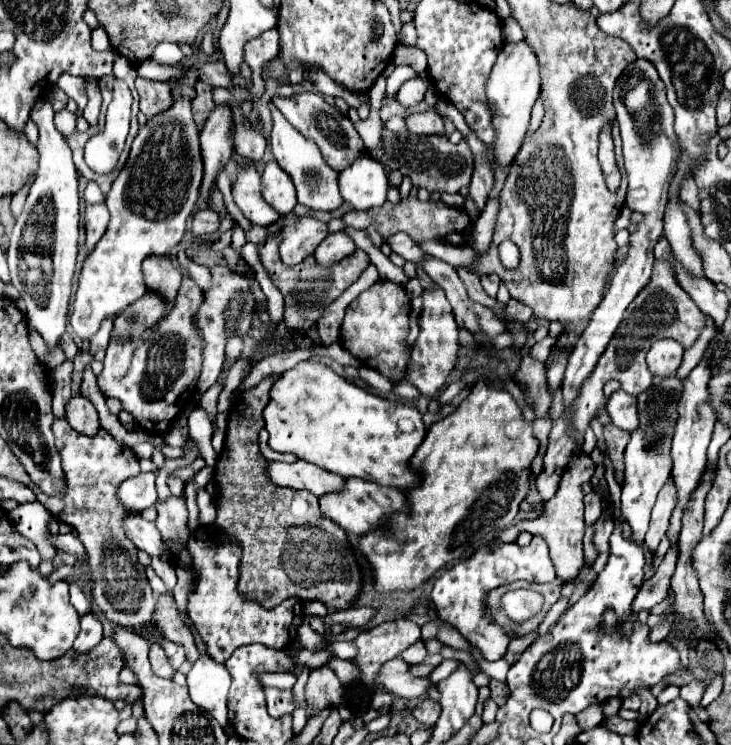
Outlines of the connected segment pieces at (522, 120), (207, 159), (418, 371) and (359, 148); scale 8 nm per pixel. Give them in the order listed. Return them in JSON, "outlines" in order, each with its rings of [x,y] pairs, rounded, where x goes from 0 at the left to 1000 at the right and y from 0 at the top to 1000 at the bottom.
{"outlines":[[[[691,59],[688,67],[680,75],[680,83],[672,94],[672,102],[663,115],[663,129],[669,148],[674,153],[674,174],[677,174],[677,188],[672,193],[672,209],[674,209],[674,223],[677,226],[691,226],[702,217],[707,201],[715,193],[718,177],[724,172],[724,158],[726,158],[726,145],[732,134],[737,132],[737,86],[732,70],[718,59]]],[[[297,140],[275,174],[275,207],[278,207],[278,217],[280,217],[275,266],[286,263],[286,252],[297,242],[297,231],[319,209],[319,183],[313,183],[316,164],[319,161],[316,161],[313,142]]],[[[590,381],[590,387],[579,389],[579,411],[573,421],[573,451],[562,467],[562,481],[557,489],[554,507],[579,532],[595,532],[603,523],[603,518],[609,518],[609,510],[625,486],[625,470],[628,470],[625,435],[620,427],[617,408],[611,405],[609,392],[603,392],[598,381]]],[[[425,123],[401,126],[398,132],[379,132],[376,129],[373,140],[379,142],[379,148],[390,156],[390,161],[406,177],[412,177],[417,185],[425,185],[436,196],[442,212],[447,215],[447,220],[453,226],[458,226],[458,231],[469,231],[472,226],[477,226],[477,220],[483,220],[488,212],[494,212],[499,207],[497,188],[488,180],[488,174],[480,166],[480,161],[472,158],[458,142],[453,142],[450,137],[445,137],[442,129],[425,126]]]]}

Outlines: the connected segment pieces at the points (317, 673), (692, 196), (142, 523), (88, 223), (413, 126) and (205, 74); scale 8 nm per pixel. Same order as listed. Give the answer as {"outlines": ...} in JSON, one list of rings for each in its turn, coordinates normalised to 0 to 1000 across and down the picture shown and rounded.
{"outlines":[[[[450,894],[431,897],[423,905],[420,921],[417,921],[417,937],[420,937],[420,966],[425,966],[431,958],[450,948],[464,948],[475,942],[475,923],[464,915],[461,905]]],[[[940,239],[940,242],[937,242],[937,247],[934,247],[934,252],[932,252],[932,268],[934,268],[940,277],[945,277],[945,279],[951,282],[951,287],[959,285],[959,282],[956,282],[956,258],[953,258],[953,250],[951,250],[948,239]]],[[[185,690],[171,698],[171,711],[174,711],[174,722],[190,738],[198,738],[201,744],[218,746],[218,749],[228,741],[223,733],[223,725],[220,725],[220,714],[215,711],[212,701],[201,701],[190,690]]],[[[127,274],[116,282],[116,306],[119,306],[119,336],[124,338],[135,319],[144,314],[149,301],[149,282],[144,274]]],[[[592,148],[560,153],[554,156],[554,166],[557,166],[557,174],[565,180],[606,180],[609,177],[606,158]]],[[[289,81],[289,83],[278,83],[272,86],[272,105],[278,110],[283,110],[286,115],[313,115],[313,91],[308,91],[305,83]]]]}

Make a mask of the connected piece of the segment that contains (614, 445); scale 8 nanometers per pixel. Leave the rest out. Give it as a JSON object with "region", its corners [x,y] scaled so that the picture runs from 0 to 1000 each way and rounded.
{"region":[[[841,569],[828,572],[828,599],[830,599],[830,612],[841,628],[841,644],[847,652],[852,650],[852,634],[855,634],[855,620],[852,620],[852,607],[855,599],[860,596],[860,580],[844,574]]]}

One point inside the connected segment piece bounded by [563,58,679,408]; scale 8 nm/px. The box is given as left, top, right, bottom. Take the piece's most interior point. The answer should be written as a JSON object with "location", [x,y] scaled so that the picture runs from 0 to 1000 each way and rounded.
{"location":[889,211]}

